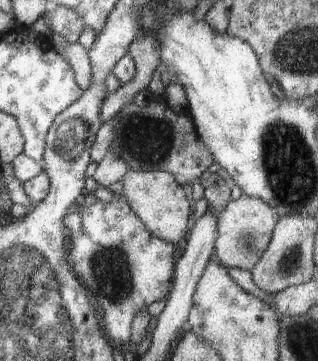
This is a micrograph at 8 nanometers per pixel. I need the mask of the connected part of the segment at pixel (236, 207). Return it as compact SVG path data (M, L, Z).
M242 195L236 200L230 200L217 218L217 240L213 259L227 269L239 268L252 271L270 247L279 218L275 209L260 198Z

